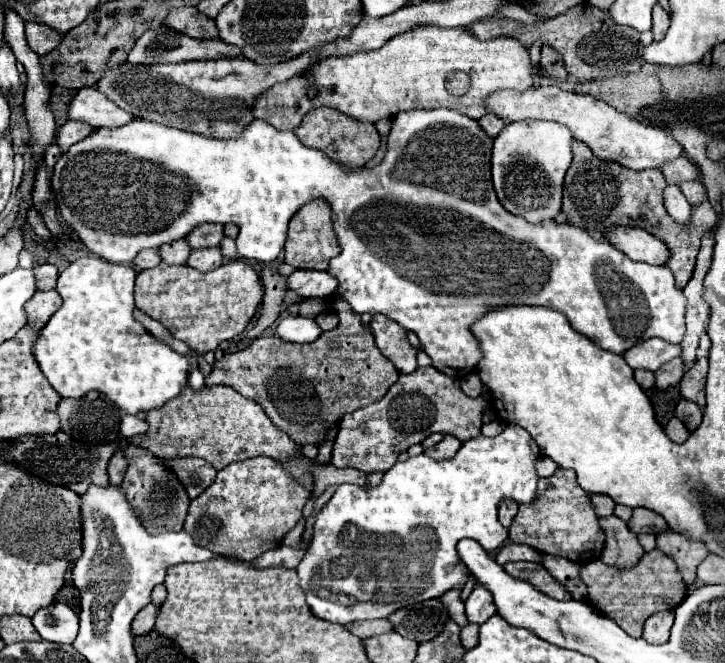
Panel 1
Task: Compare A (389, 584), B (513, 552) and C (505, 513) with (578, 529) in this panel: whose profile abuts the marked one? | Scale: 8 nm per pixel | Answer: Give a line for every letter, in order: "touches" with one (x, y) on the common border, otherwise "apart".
A: touches (535, 495)
B: touches (526, 545)
C: touches (513, 517)

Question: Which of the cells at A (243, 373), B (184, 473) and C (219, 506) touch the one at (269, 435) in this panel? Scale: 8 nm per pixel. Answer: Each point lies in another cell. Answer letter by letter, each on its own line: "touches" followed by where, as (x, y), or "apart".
A: touches (262, 409)
B: touches (193, 456)
C: touches (248, 458)

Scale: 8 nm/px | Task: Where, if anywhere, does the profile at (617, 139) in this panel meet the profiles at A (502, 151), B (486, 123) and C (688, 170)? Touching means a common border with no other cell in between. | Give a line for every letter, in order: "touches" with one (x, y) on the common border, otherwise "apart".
A: touches (545, 120)
B: touches (499, 116)
C: touches (671, 160)

